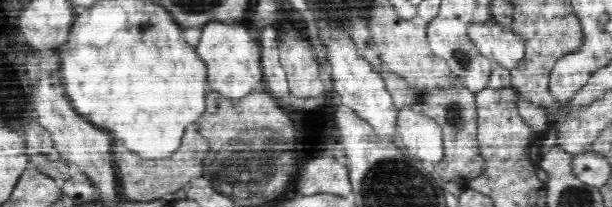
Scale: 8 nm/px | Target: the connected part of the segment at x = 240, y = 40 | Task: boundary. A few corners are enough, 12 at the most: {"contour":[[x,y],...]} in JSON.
{"contour":[[245,24],[203,26],[199,56],[214,92],[243,99],[264,84]]}

